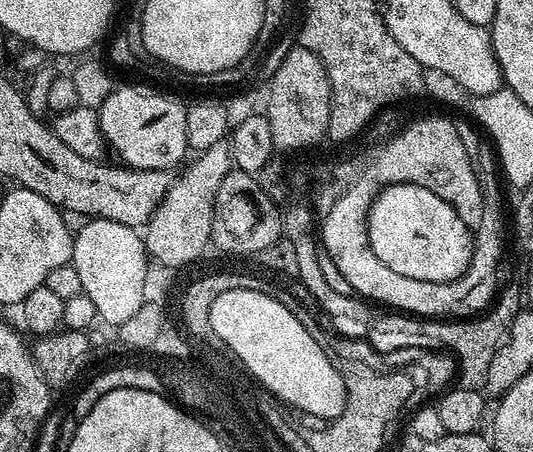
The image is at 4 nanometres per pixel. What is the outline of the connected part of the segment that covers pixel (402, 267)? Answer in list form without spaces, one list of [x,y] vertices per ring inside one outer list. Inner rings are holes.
[[[393,184],[372,200],[366,221],[373,254],[377,254],[389,270],[405,278],[436,284],[456,280],[469,266],[473,232],[461,222],[453,206],[437,198],[433,190],[412,184]]]

